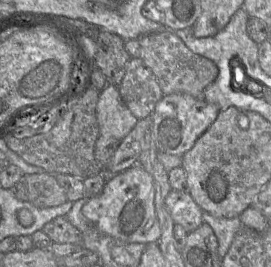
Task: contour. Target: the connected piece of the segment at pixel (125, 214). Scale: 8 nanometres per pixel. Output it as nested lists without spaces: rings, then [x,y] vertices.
[[[139,163],[106,181],[102,193],[90,198],[82,207],[82,213],[101,233],[124,243],[158,243],[161,238],[154,180]]]

